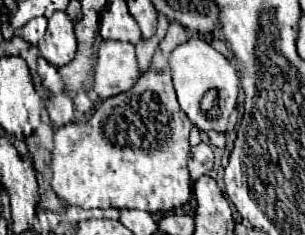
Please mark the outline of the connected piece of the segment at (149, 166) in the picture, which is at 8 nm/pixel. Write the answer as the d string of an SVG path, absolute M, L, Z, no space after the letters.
M173 21L149 69L139 75L129 91L101 101L89 121L69 123L55 131L51 187L63 203L83 209L115 207L159 213L177 209L191 199L191 175L187 169L191 121L177 103L167 63L169 53L181 41L187 41L187 31Z

